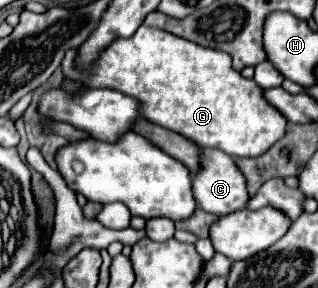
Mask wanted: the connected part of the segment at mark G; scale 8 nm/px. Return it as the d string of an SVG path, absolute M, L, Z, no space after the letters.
M141 26L131 38L117 38L93 64L95 68L83 76L73 68L75 54L77 50L67 50L63 58L65 76L81 78L89 88L111 88L137 98L149 122L189 136L201 148L209 146L233 158L251 158L263 156L285 136L285 116L265 102L265 90L253 78L241 76L231 66L231 56L225 52L201 48L159 28Z

